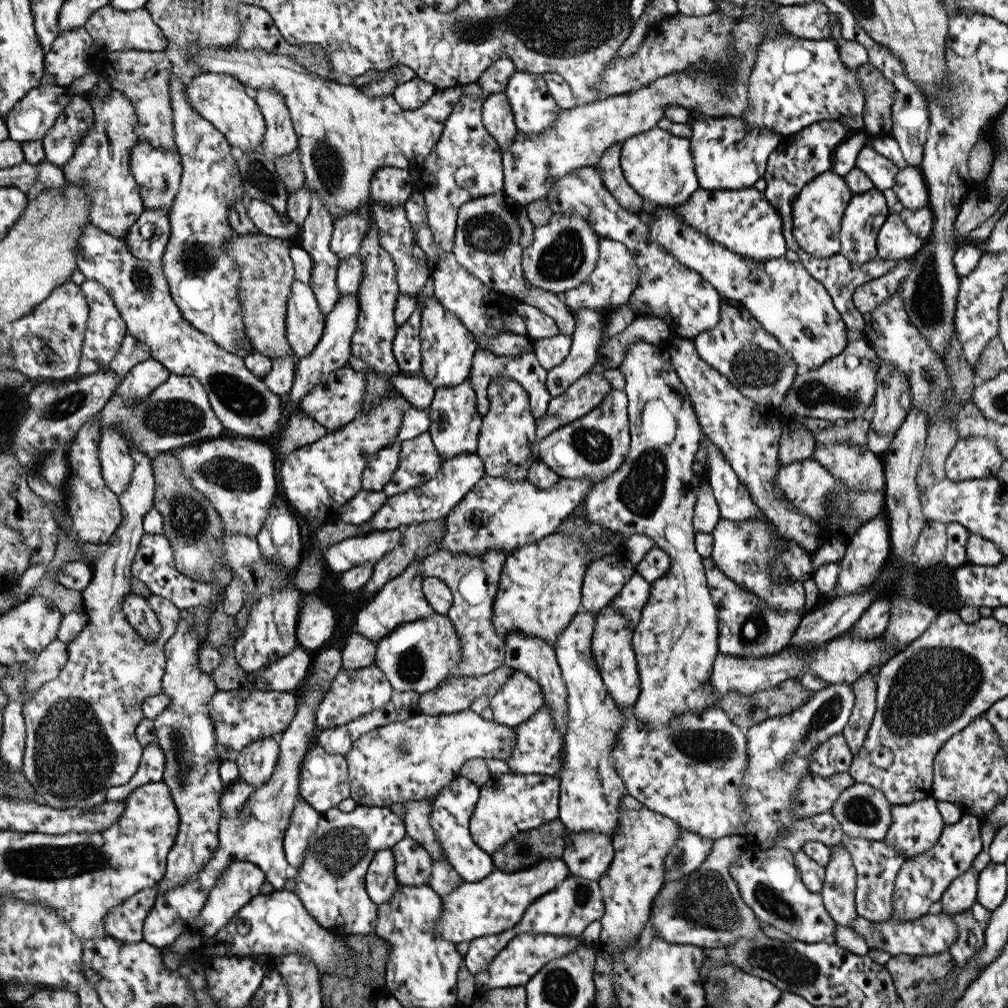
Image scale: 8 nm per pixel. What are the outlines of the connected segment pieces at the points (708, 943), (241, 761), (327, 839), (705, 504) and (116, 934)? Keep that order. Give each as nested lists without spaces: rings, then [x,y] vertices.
[[[741,836],[716,839],[706,860],[694,872],[664,884],[650,909],[650,922],[659,937],[679,945],[718,951],[734,946],[739,938],[752,938],[762,932],[761,921],[742,900],[738,885],[729,873],[729,866],[745,852],[745,840]]]
[[[276,736],[261,738],[243,748],[234,760],[239,770],[239,780],[256,787],[266,784],[278,768],[279,752]]]
[[[358,805],[352,812],[337,808],[327,810],[320,817],[315,836],[309,841],[305,860],[301,868],[290,869],[295,878],[295,892],[303,901],[303,905],[320,923],[336,935],[368,935],[377,928],[378,905],[372,902],[367,893],[366,876],[371,860],[381,850],[391,849],[407,836],[406,822],[389,807]]]
[[[708,480],[698,483],[697,501],[695,502],[695,510],[693,514],[693,528],[695,534],[704,532],[704,534],[712,534],[714,526],[722,520],[720,509],[716,504],[716,497],[712,492],[712,487]]]
[[[158,886],[141,890],[111,909],[104,920],[107,936],[128,944],[142,941],[143,924],[158,892]]]

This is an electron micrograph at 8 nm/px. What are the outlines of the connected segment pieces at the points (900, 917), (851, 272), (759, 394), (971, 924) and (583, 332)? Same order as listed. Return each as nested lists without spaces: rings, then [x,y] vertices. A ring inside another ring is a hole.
[[[963,814],[958,822],[945,824],[932,848],[905,859],[895,880],[893,915],[890,921],[903,923],[924,916],[934,902],[941,900],[951,882],[972,867],[974,857],[984,848],[981,822],[981,817]]]
[[[789,230],[786,233],[785,243],[787,250],[794,250],[794,252],[799,253],[799,261],[801,262],[801,265],[804,266],[805,270],[810,273],[810,276],[813,276],[825,287],[827,293],[832,297],[832,302],[836,307],[836,311],[840,313],[840,317],[842,317],[842,321],[845,322],[847,328],[856,329],[858,334],[860,334],[860,338],[871,341],[871,339],[866,336],[864,315],[858,311],[858,308],[853,301],[854,289],[865,282],[884,276],[891,271],[891,268],[894,268],[897,261],[877,256],[864,264],[853,265],[846,256],[842,256],[840,253],[832,254],[832,256],[828,256],[828,258],[816,258],[815,256],[804,253],[804,250],[801,250],[801,246],[799,246]]]
[[[721,298],[720,322],[711,329],[705,330],[691,338],[695,349],[704,362],[715,368],[722,376],[725,376],[746,398],[751,398],[760,405],[780,406],[790,388],[792,388],[797,375],[797,364],[788,354],[785,348],[772,336],[758,320],[752,317],[747,308],[738,301],[730,298]]]
[[[968,910],[946,914],[957,926],[956,940],[949,946],[948,952],[956,965],[965,965],[979,950],[984,948],[984,929],[986,922],[977,922]]]
[[[580,308],[572,316],[575,329],[571,334],[573,339],[569,355],[558,366],[547,370],[545,385],[552,397],[559,397],[599,360],[605,323],[603,313]]]

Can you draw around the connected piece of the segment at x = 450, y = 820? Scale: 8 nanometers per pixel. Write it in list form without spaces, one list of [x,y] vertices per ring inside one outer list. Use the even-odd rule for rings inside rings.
[[[460,777],[442,787],[432,805],[430,824],[440,841],[446,860],[455,868],[463,882],[478,882],[495,872],[495,863],[487,851],[476,846],[471,836],[470,820],[480,798],[480,787],[468,778]]]

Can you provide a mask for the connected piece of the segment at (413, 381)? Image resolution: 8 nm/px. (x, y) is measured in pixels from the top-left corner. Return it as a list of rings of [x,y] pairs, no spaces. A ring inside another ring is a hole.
[[[422,374],[413,376],[389,376],[388,381],[414,408],[424,410],[429,408],[435,395],[435,388]]]

